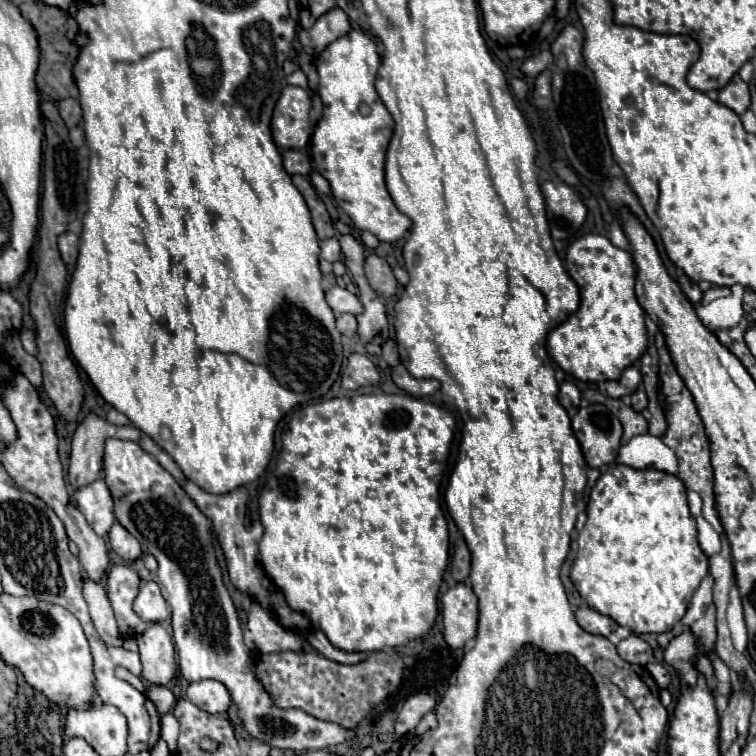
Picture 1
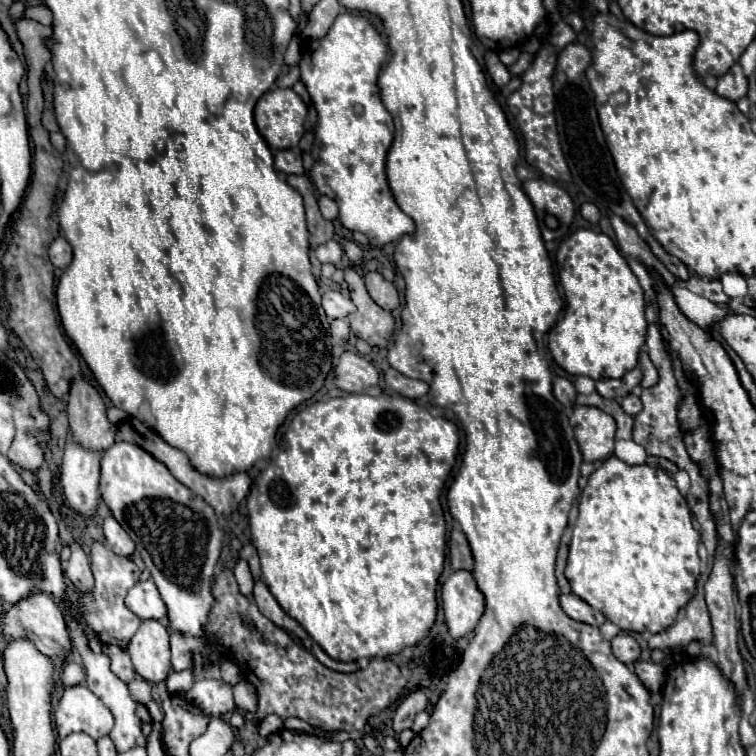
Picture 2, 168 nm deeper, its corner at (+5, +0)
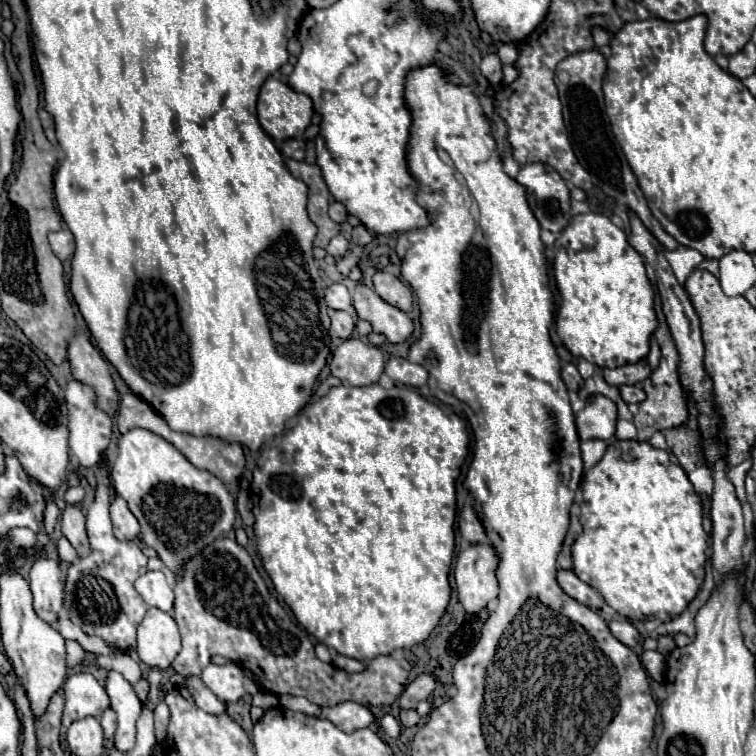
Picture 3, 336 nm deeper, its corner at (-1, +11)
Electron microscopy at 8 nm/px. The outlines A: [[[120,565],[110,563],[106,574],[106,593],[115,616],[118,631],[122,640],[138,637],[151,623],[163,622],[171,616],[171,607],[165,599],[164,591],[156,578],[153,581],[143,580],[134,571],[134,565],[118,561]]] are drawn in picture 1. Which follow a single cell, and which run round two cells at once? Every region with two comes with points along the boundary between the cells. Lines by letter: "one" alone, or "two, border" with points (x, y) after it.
A: two, border (143, 580), (138, 586), (138, 592), (133, 599), (132, 607), (148, 624)

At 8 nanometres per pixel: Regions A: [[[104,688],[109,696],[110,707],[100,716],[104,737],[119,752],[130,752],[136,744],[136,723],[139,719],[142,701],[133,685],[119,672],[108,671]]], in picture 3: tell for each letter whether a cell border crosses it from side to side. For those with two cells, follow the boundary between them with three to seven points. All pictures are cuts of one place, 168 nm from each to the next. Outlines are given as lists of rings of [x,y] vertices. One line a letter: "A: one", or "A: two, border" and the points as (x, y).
A: two, border (110, 706), (116, 715), (116, 728), (111, 742)

